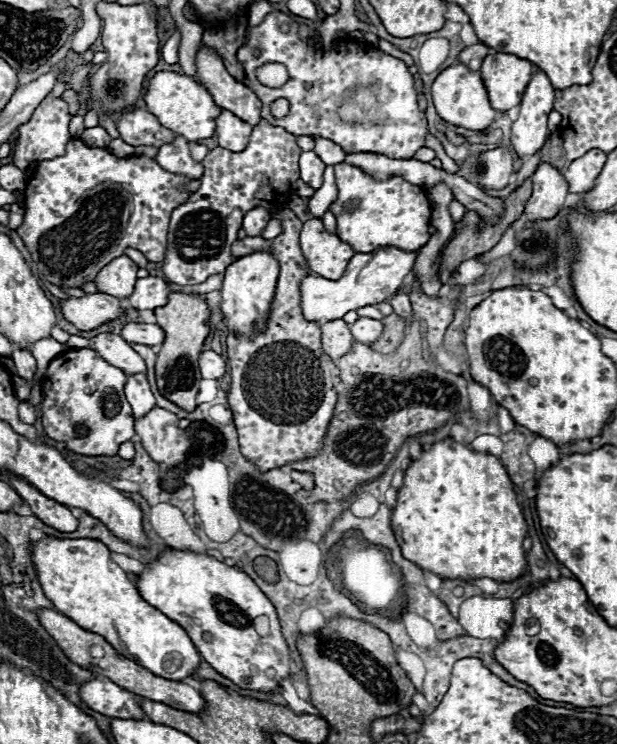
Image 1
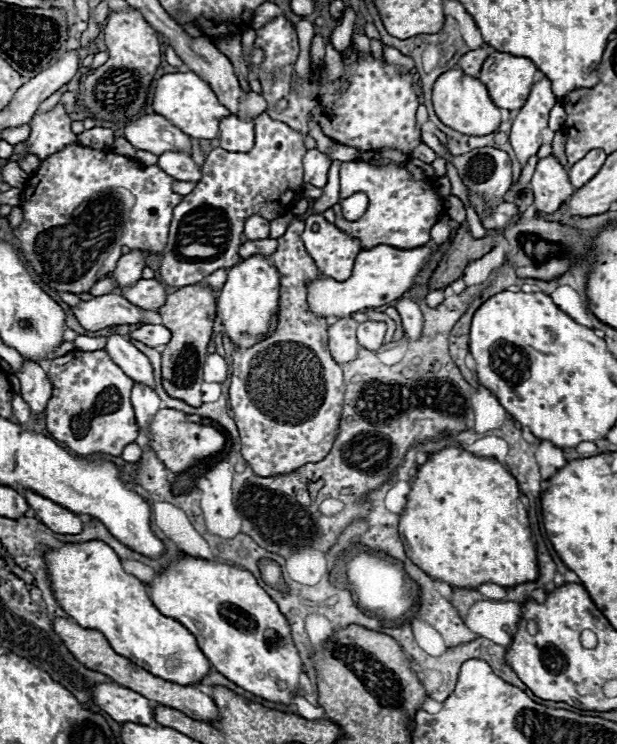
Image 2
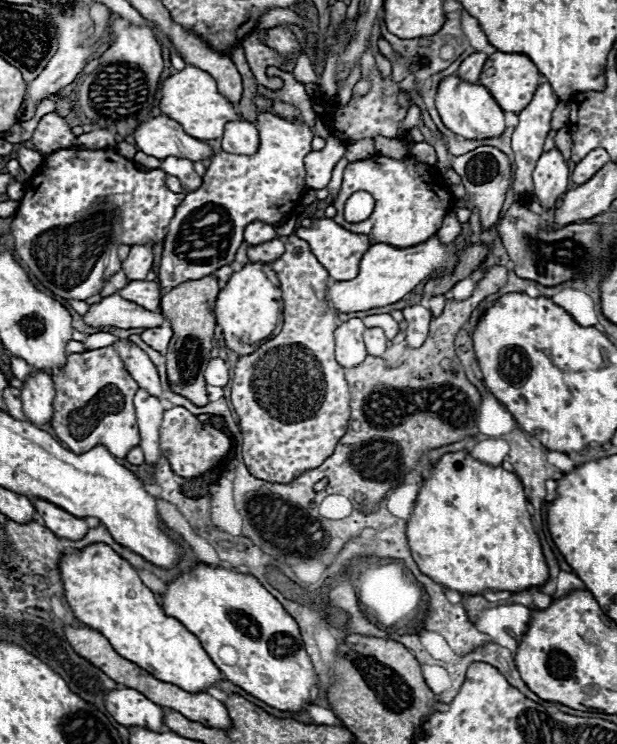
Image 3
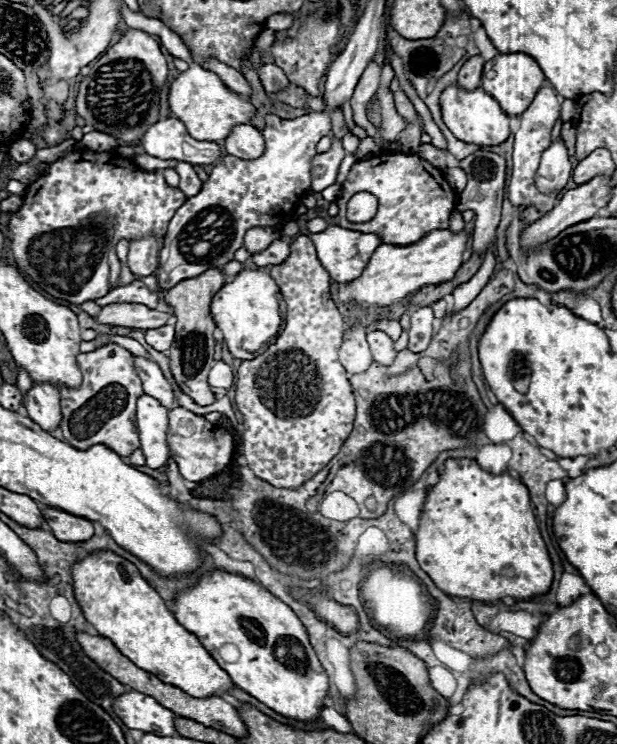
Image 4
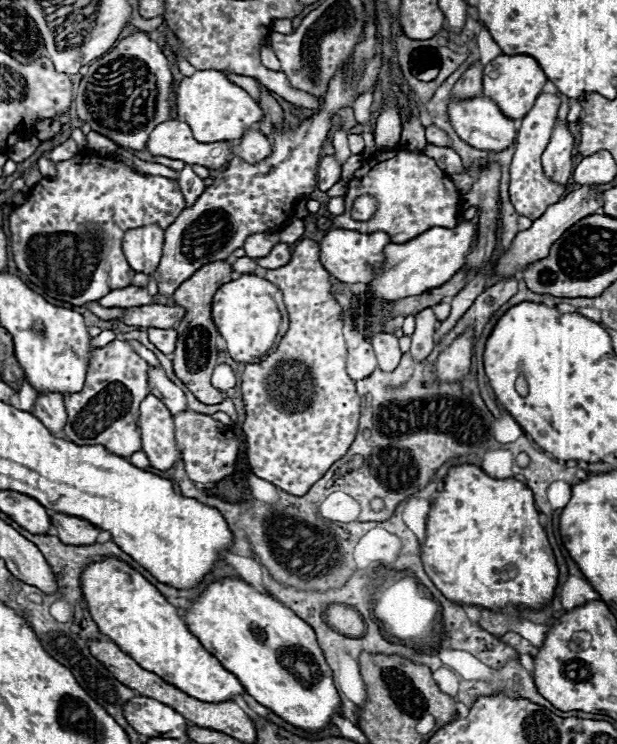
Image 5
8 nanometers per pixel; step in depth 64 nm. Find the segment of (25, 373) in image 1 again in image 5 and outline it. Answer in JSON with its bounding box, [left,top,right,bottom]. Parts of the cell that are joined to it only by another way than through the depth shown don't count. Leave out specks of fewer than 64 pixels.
[34,394,66,432]

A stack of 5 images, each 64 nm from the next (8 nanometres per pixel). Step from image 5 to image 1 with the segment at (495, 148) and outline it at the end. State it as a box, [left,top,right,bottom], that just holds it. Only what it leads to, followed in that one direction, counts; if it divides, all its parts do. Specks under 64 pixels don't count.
[432,64,496,132]

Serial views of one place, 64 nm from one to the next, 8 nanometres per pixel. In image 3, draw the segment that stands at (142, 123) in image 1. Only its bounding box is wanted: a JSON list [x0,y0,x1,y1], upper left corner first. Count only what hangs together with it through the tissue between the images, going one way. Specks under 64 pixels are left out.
[134,116,214,162]

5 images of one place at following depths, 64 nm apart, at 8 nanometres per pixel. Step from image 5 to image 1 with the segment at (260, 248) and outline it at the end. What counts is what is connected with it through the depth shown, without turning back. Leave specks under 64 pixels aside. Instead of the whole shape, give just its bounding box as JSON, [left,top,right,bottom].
[244,208,270,236]

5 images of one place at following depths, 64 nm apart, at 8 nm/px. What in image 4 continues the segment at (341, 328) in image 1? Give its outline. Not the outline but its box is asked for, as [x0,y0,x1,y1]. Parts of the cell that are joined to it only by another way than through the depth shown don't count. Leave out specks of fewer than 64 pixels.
[340,326,374,374]

